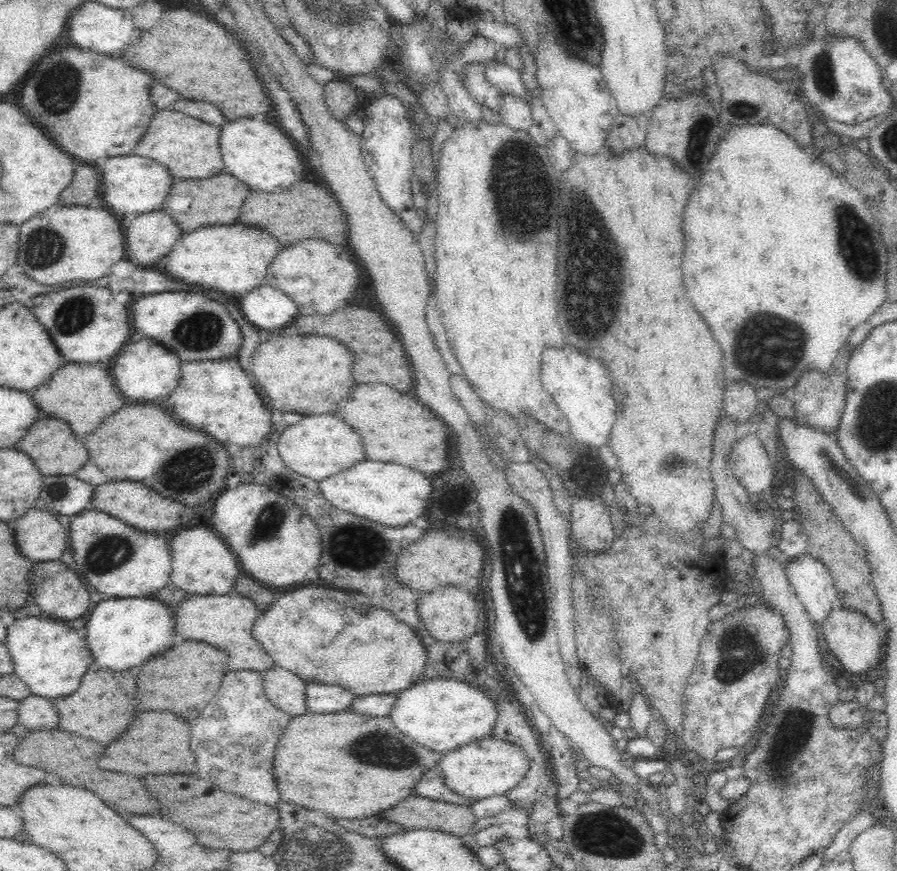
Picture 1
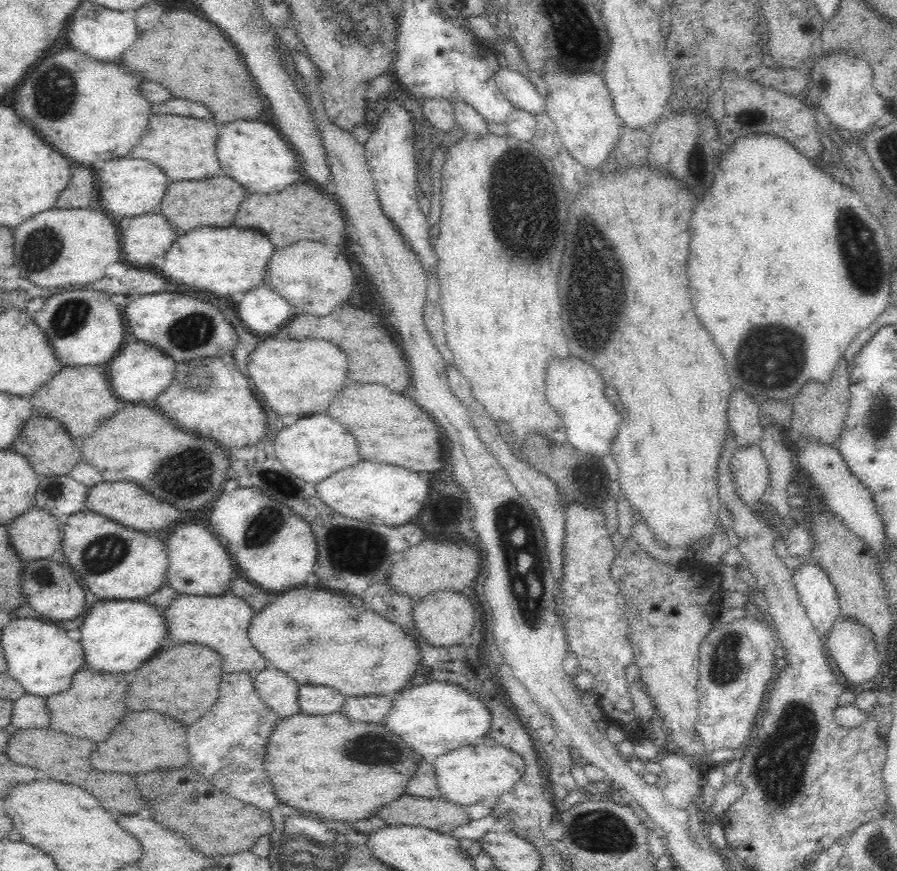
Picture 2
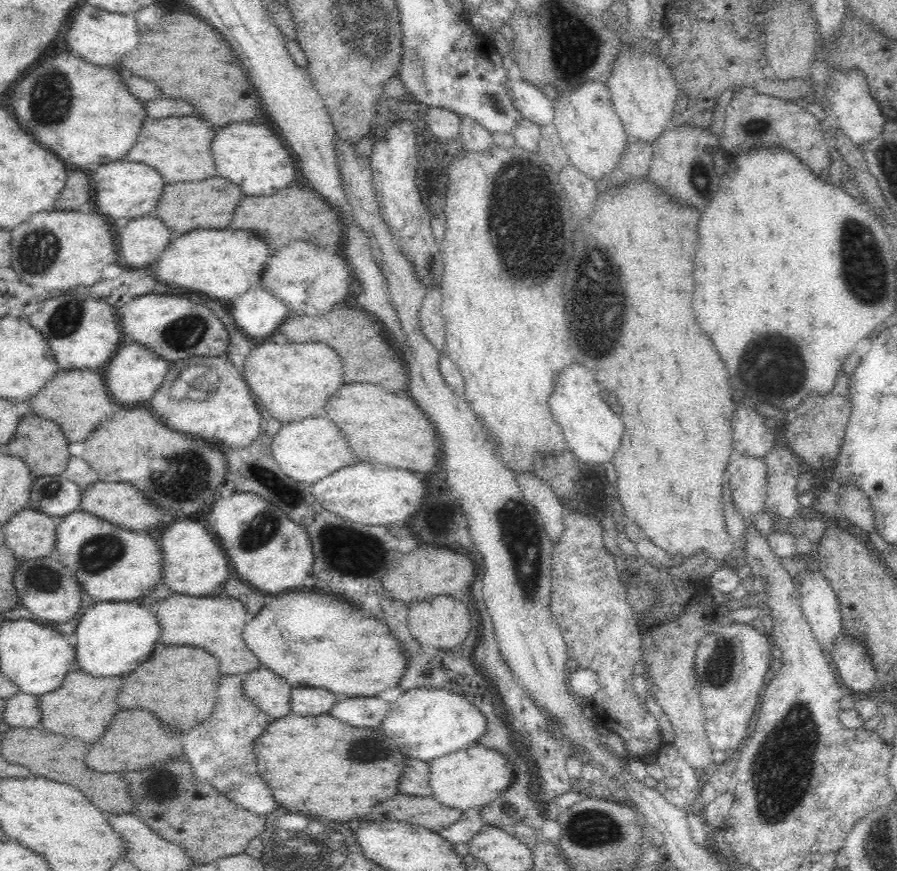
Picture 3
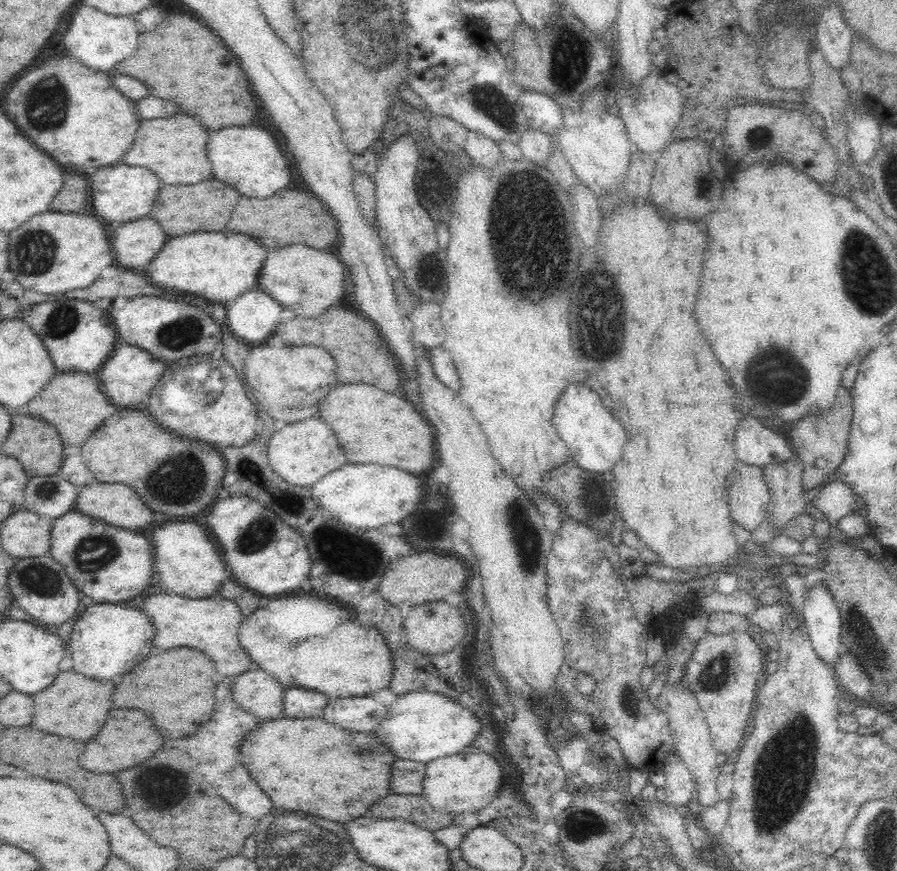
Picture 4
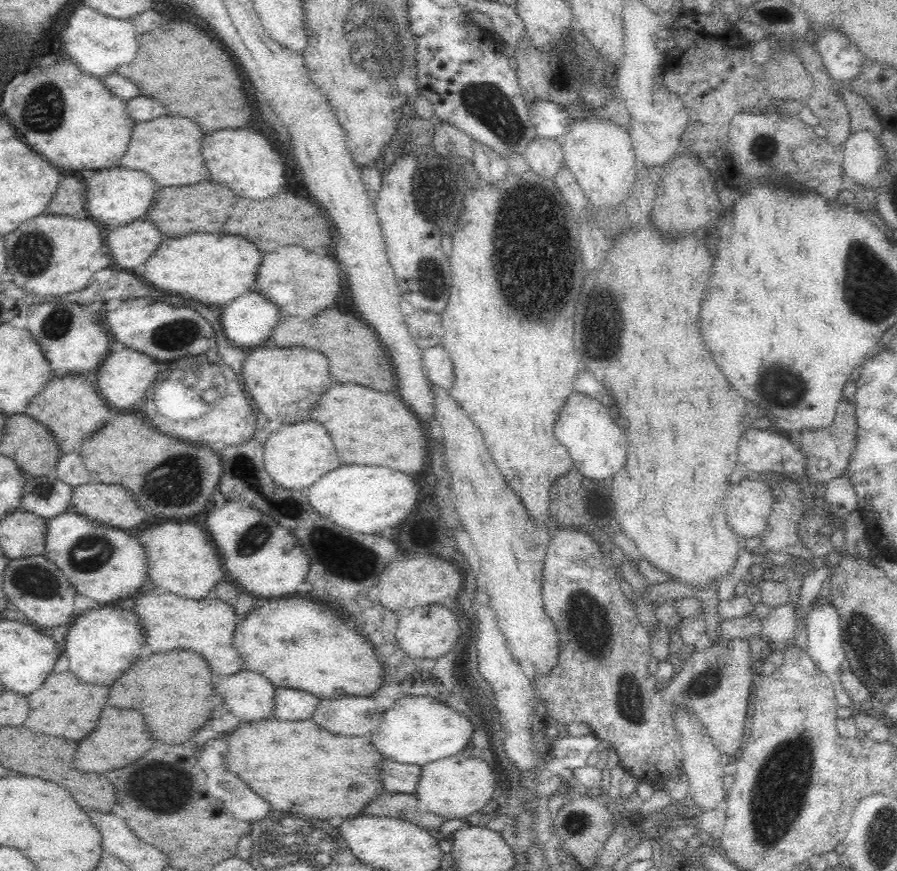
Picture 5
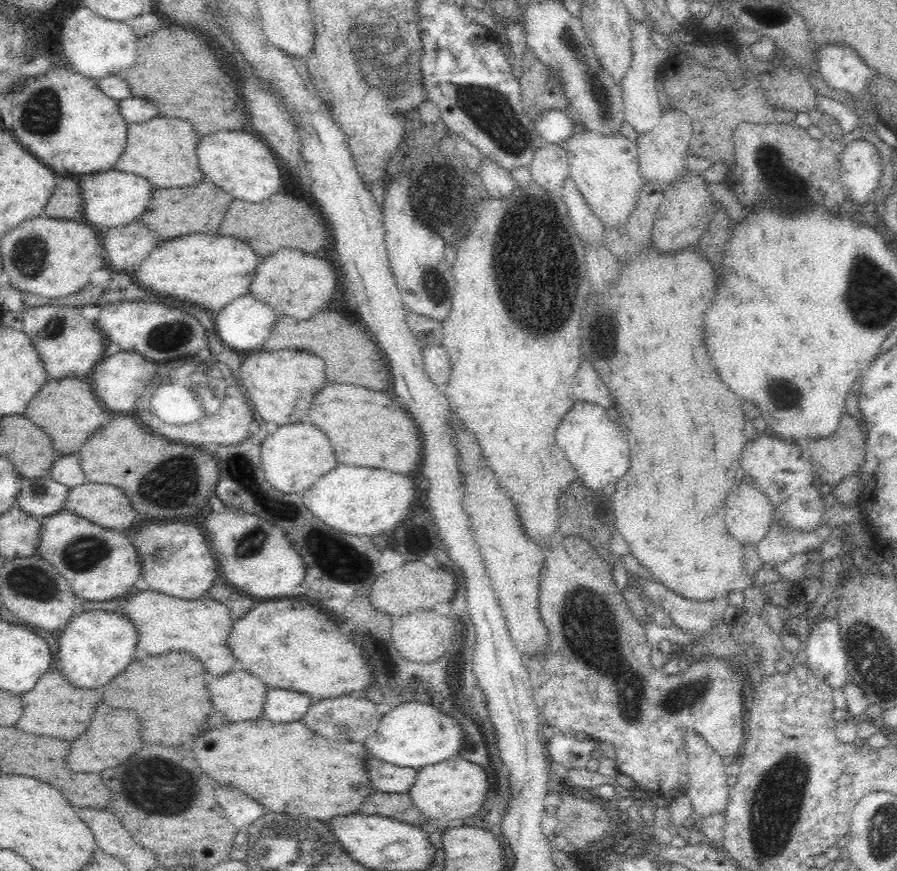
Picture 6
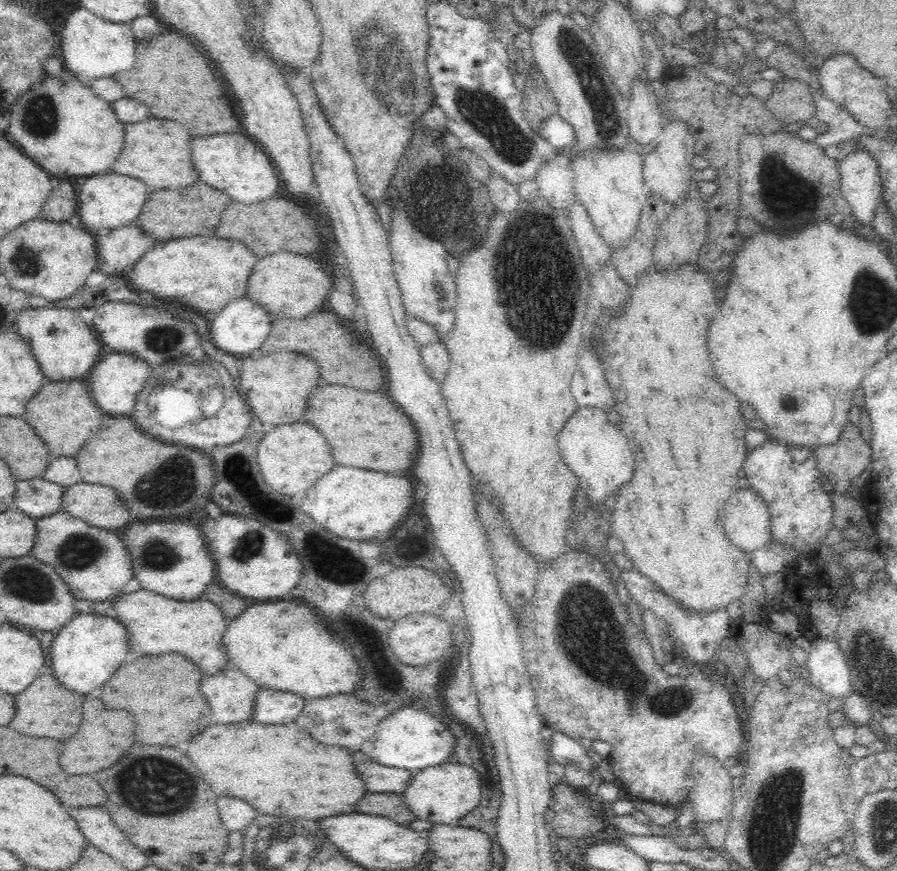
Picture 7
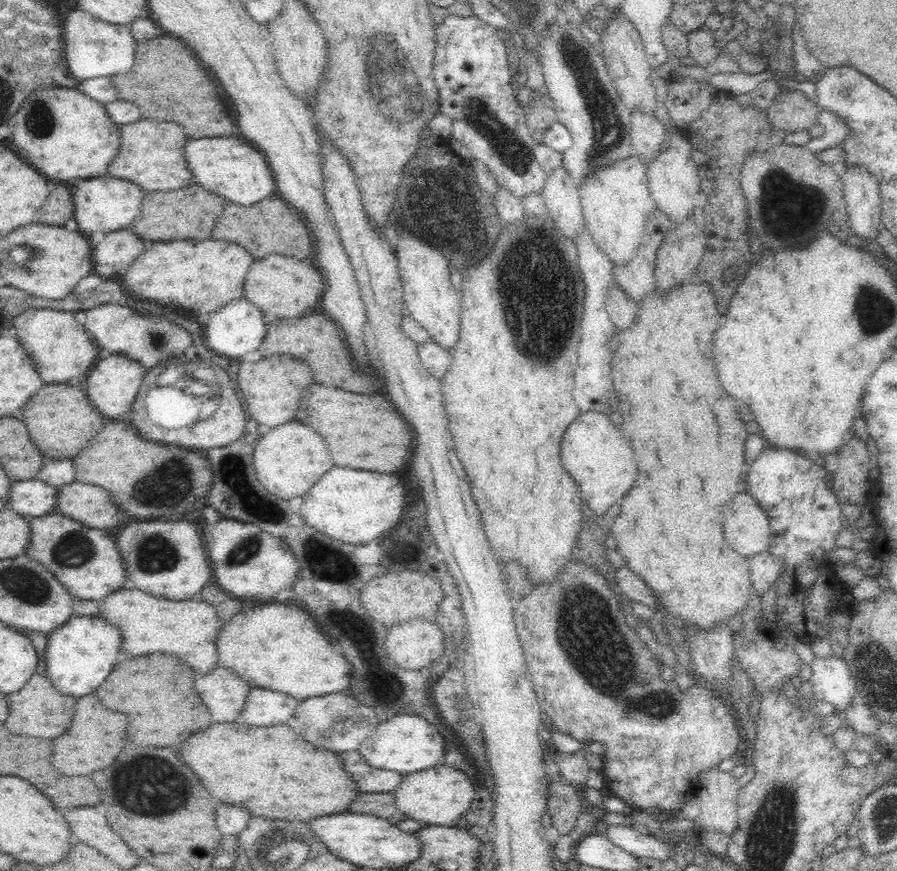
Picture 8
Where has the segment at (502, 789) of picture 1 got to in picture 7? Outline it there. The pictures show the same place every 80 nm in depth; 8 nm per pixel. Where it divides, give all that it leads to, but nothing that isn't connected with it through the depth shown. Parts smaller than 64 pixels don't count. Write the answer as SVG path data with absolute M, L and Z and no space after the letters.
M450 759L412 773L410 782L402 792L402 799L416 818L427 820L430 824L455 826L454 822L464 818L478 806L481 782L478 772L472 766Z

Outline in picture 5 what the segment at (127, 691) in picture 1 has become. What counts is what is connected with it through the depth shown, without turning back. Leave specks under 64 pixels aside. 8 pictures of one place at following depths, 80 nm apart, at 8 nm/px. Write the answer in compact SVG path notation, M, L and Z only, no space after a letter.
M69 670L60 673L52 671L40 688L26 695L30 712L26 720L22 722L22 726L42 734L64 736L68 740L80 740L94 730L98 722L98 714L102 706L106 704L106 696L108 696L108 686L84 684Z

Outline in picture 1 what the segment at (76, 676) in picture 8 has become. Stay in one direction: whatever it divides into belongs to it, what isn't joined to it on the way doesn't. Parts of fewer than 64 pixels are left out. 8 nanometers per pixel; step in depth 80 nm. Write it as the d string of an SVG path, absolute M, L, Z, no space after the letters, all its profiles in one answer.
M149 596L144 598L108 598L101 600L94 606L85 625L87 633L84 636L88 649L91 650L93 669L108 668L108 670L130 670L134 666L142 666L146 660L154 658L156 654L162 654L170 648L172 636L174 636L173 609L165 603Z

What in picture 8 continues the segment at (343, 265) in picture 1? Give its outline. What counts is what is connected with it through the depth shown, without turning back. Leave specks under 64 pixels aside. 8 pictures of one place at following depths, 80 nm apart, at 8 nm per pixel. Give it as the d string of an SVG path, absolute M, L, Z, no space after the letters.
M266 256L250 266L244 280L244 298L264 312L264 322L270 318L293 319L304 310L314 308L324 294L324 282L316 266L298 262L290 256Z

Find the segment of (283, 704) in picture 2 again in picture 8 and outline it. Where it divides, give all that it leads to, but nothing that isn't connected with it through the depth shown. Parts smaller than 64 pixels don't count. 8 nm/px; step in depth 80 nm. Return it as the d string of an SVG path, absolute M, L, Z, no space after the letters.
M220 665L196 680L196 692L214 723L234 721L244 708L250 688L246 681Z

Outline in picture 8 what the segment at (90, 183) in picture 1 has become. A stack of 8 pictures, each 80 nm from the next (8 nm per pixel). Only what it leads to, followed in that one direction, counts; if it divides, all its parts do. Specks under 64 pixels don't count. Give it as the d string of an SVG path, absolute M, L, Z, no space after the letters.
M53 182L50 185L50 194L42 208L36 212L36 223L62 226L66 220L73 218L74 203L72 193L67 183Z

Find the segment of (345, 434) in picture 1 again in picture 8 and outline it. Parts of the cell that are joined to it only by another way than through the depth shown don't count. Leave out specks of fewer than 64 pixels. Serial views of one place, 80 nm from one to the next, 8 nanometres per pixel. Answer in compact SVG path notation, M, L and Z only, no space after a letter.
M296 422L276 426L262 436L258 444L255 443L252 462L258 482L266 487L270 495L282 500L308 492L308 488L312 488L312 484L316 484L316 480L332 468L332 458L324 446L324 440L312 428Z

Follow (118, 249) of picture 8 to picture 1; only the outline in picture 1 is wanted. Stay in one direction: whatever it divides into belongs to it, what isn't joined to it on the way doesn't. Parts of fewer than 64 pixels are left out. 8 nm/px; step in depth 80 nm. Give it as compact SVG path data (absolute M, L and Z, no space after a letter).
M160 209L128 218L124 225L126 258L142 268L166 256L182 236L178 224Z

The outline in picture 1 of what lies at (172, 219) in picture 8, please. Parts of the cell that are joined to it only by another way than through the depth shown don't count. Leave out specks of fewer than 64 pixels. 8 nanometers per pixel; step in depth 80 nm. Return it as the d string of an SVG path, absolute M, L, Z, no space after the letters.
M223 172L208 179L174 180L170 194L162 202L161 208L178 222L178 226L184 232L190 232L190 230L194 230L198 226L206 226L206 224L234 224L236 216L240 212L240 206L248 198L248 194L250 194L250 190L240 180Z

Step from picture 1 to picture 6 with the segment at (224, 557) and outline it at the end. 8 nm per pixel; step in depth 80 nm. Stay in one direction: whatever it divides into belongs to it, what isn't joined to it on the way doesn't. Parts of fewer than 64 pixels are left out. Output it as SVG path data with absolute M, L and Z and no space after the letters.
M182 522L146 524L140 526L130 538L137 551L139 576L150 591L182 600L200 599L221 580L210 542L194 524L182 524Z

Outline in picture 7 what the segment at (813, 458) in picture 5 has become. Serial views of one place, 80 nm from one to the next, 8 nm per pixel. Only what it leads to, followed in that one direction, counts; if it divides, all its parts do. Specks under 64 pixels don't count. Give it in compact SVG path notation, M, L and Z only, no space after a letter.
M850 422L834 444L818 447L814 450L814 454L817 457L818 470L822 476L825 476L826 480L832 483L832 491L844 496L849 496L851 482L868 469L871 464L871 447L862 440L860 430L856 426L852 426Z

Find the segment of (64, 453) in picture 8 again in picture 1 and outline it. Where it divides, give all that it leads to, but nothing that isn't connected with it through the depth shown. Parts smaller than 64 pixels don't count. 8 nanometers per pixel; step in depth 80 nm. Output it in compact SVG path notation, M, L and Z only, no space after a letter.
M67 362L52 375L50 380L44 381L30 393L32 401L46 416L68 423L79 440L95 431L104 422L104 418L108 418L126 404L126 398L116 387L107 366L99 363Z

